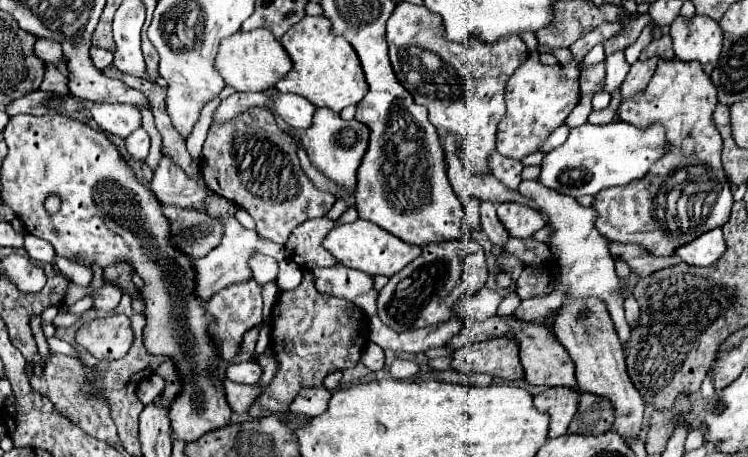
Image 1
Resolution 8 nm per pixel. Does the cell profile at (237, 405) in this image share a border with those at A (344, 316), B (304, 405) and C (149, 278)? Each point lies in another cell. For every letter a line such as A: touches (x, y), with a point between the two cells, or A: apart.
A: touches (257, 399)
B: apart
C: touches (226, 398)

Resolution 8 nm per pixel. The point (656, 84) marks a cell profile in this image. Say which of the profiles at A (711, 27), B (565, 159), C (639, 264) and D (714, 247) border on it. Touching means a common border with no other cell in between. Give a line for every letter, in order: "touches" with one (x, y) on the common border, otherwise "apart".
A: touches (694, 60)
B: touches (654, 164)
C: touches (644, 247)
D: touches (697, 237)

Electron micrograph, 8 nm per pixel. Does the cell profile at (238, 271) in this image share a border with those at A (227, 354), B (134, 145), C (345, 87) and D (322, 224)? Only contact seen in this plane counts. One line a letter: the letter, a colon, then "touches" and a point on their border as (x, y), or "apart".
A: touches (226, 287)
B: apart
C: apart
D: touches (287, 251)

